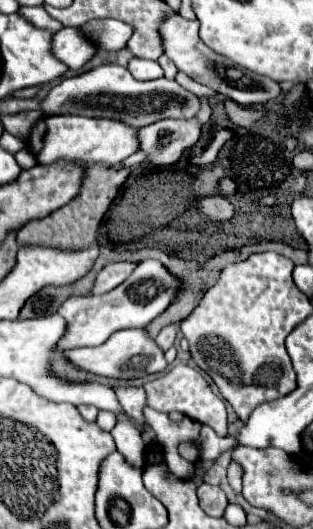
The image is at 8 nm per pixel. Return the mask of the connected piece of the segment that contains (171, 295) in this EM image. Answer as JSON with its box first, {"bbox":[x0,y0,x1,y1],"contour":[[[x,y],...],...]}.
{"bbox":[57,260,181,350],"contour":[[[143,260],[123,284],[103,296],[69,296],[59,310],[59,314],[67,320],[67,334],[59,342],[57,350],[99,346],[117,330],[145,328],[153,318],[169,308],[179,290],[181,282],[159,260]]]}

